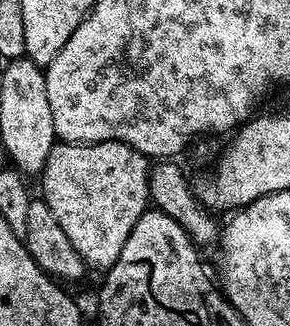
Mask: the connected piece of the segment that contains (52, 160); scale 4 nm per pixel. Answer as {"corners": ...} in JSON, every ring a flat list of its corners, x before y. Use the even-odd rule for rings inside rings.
{"corners":[[58,142,50,150,39,174,40,194,55,213,55,221,67,233,67,241,90,268,107,269,115,265,135,221,150,206,149,169,151,163,134,147,125,143,87,143,70,145]]}

